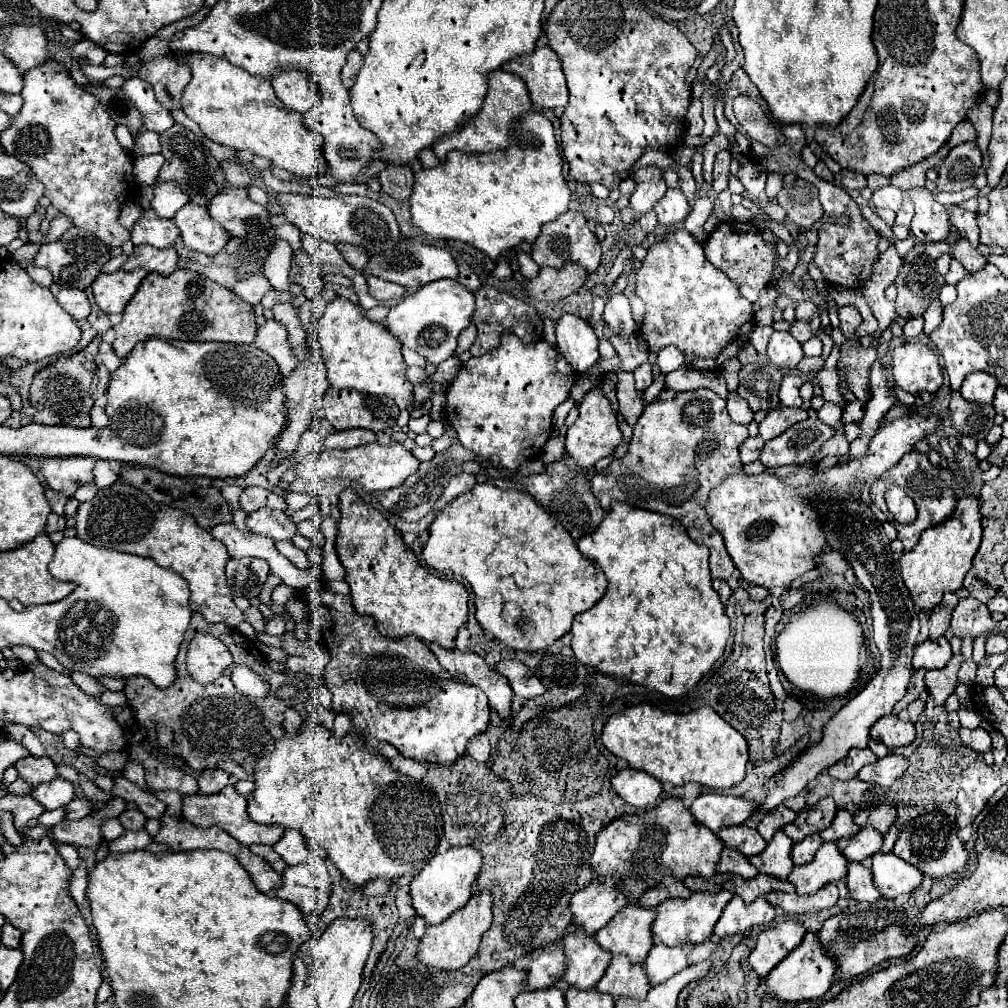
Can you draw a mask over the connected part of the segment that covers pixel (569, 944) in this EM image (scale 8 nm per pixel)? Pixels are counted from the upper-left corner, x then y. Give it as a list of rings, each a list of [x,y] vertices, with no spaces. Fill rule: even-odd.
[[[580,931],[568,933],[562,943],[566,955],[566,971],[562,975],[562,981],[582,991],[594,989],[612,957],[600,945],[596,945],[594,937],[584,937]]]

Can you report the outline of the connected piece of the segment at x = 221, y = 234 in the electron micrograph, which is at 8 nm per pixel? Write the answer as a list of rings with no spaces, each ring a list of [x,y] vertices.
[[[184,205],[172,219],[180,229],[180,237],[184,245],[192,251],[204,253],[208,257],[220,253],[228,243],[228,233],[222,229],[218,221],[214,221],[206,207],[200,205]]]

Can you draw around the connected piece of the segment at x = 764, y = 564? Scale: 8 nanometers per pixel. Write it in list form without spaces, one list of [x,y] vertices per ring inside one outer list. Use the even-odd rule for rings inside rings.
[[[768,471],[760,475],[732,475],[726,477],[712,493],[708,495],[706,513],[710,515],[712,527],[724,537],[724,545],[740,569],[742,579],[766,589],[782,587],[788,589],[800,579],[806,571],[816,567],[816,557],[824,553],[828,547],[824,539],[824,531],[820,527],[818,509],[806,497],[802,497],[792,485],[784,485],[784,481],[776,475],[768,475]]]

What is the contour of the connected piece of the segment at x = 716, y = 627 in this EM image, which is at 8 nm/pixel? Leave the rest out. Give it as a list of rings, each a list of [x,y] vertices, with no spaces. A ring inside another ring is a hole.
[[[612,503],[612,511],[604,517],[604,521],[600,523],[600,527],[586,535],[580,543],[578,543],[578,549],[580,553],[590,559],[590,561],[596,561],[598,567],[604,571],[606,579],[608,579],[608,591],[606,595],[588,611],[580,613],[574,617],[574,623],[572,623],[572,649],[574,649],[574,655],[580,663],[584,665],[590,665],[594,667],[596,671],[612,677],[612,679],[626,679],[634,685],[642,685],[642,687],[648,687],[648,689],[654,689],[666,697],[672,697],[672,699],[680,699],[686,691],[690,691],[708,671],[710,667],[718,661],[718,657],[724,653],[724,647],[726,647],[726,639],[730,635],[730,619],[728,615],[724,613],[724,605],[720,603],[718,599],[718,593],[712,589],[712,577],[710,577],[710,569],[708,569],[708,547],[704,545],[696,545],[688,535],[686,535],[686,529],[680,525],[680,521],[668,517],[668,515],[660,515],[660,513],[652,513],[652,511],[644,511],[644,509],[636,509],[628,503]]]

